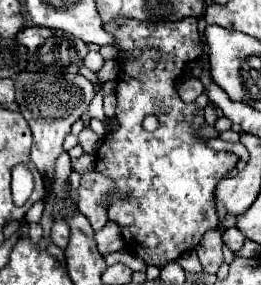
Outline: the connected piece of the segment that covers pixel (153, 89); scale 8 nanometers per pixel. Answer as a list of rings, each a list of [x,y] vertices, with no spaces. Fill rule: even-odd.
[[[114,18],[104,22],[104,30],[114,36],[114,48],[118,48],[120,76],[116,78],[116,120],[118,130],[104,138],[102,148],[96,156],[96,170],[112,176],[116,180],[118,192],[126,192],[128,198],[122,200],[114,196],[108,208],[108,218],[120,226],[126,250],[140,256],[146,264],[162,268],[176,262],[182,254],[192,252],[202,236],[218,226],[218,214],[214,204],[216,184],[236,166],[240,160],[234,152],[216,152],[206,146],[196,134],[204,124],[204,108],[198,104],[186,104],[180,100],[174,82],[186,72],[188,62],[202,56],[202,38],[198,34],[198,20],[184,18],[180,22],[140,22],[130,18]],[[154,114],[160,120],[156,132],[144,132],[142,120]]]

